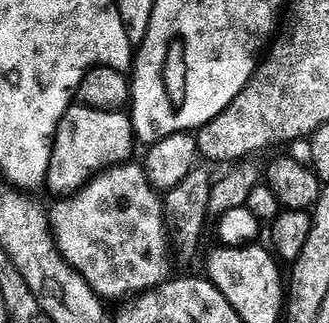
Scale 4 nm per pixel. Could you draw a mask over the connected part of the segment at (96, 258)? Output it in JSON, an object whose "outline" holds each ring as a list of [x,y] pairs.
{"outline":[[[128,163],[108,169],[87,182],[87,186],[78,193],[56,200],[55,206],[50,206],[51,233],[55,237],[57,247],[63,258],[91,284],[91,290],[100,298],[121,297],[125,293],[138,295],[163,284],[163,236],[167,229],[163,226],[165,209],[161,197],[148,182],[144,166]]]}

